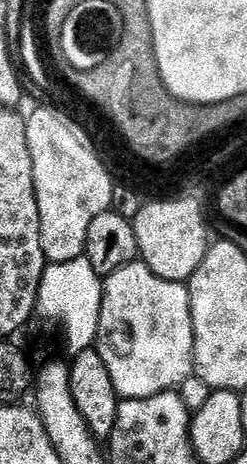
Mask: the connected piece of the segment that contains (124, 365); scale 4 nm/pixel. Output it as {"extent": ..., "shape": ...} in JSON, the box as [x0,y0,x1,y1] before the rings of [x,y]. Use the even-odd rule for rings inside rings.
{"extent":[98,260,195,399],"shape":[[[141,260],[128,262],[102,279],[103,301],[101,325],[98,337],[101,339],[102,356],[111,382],[120,399],[151,398],[155,394],[174,391],[175,385],[189,374],[189,363],[195,343],[191,327],[191,301],[186,285],[170,282],[157,276]]]}

